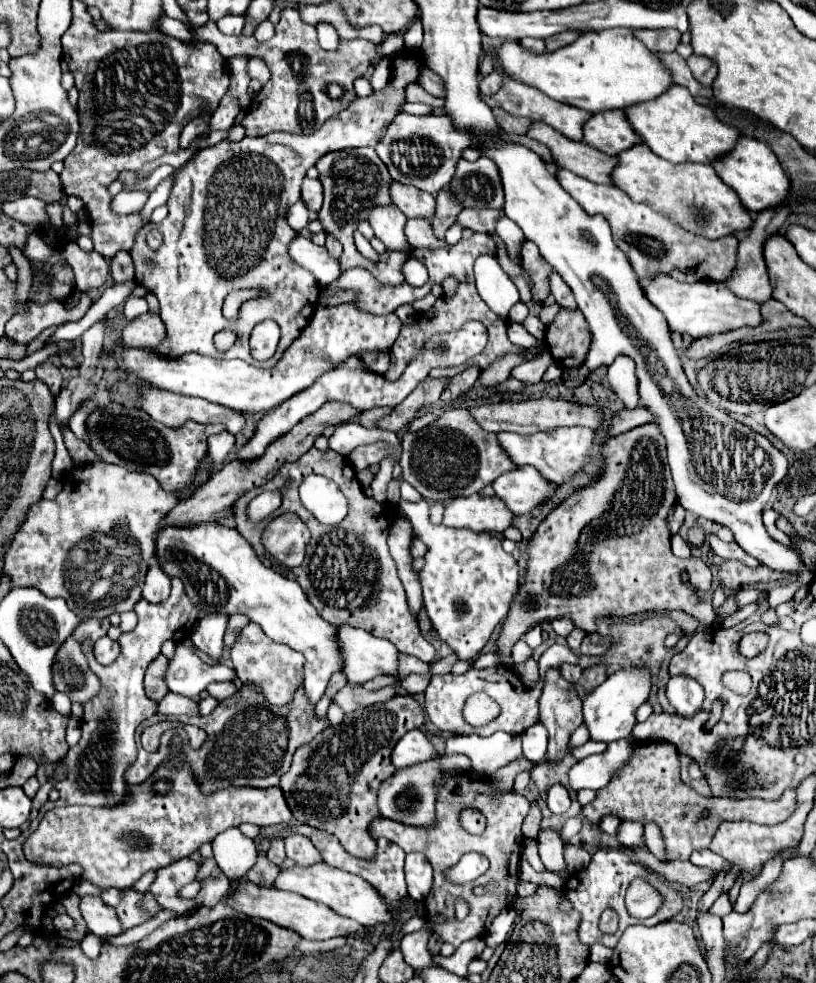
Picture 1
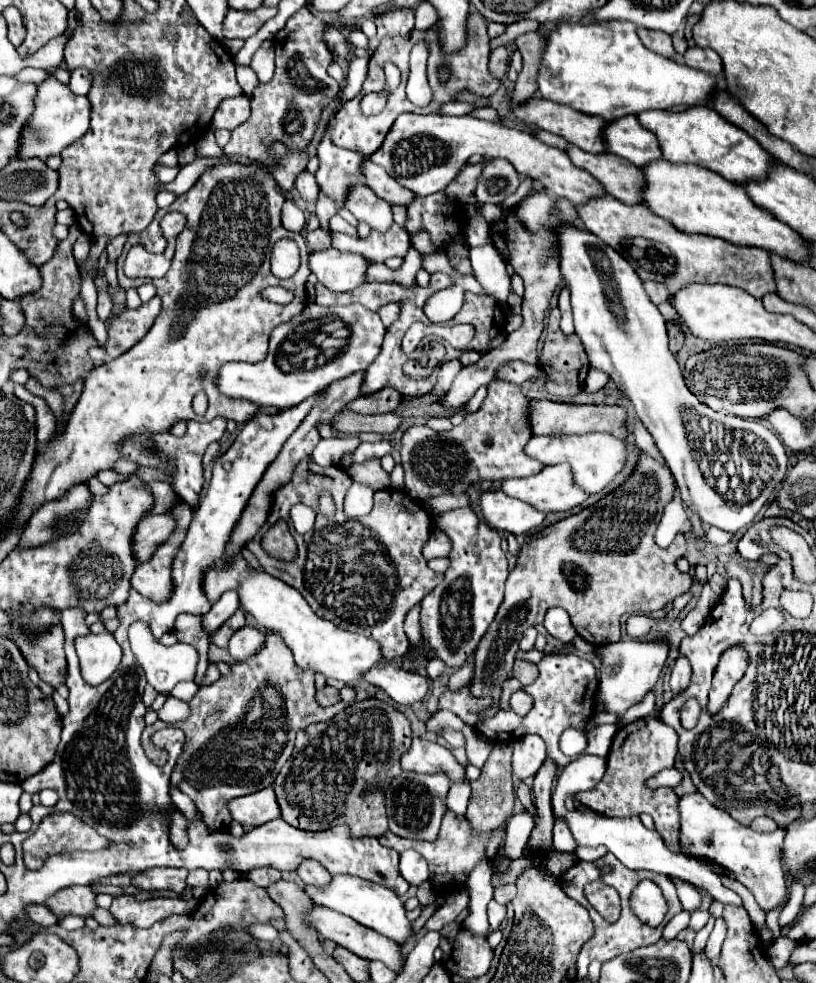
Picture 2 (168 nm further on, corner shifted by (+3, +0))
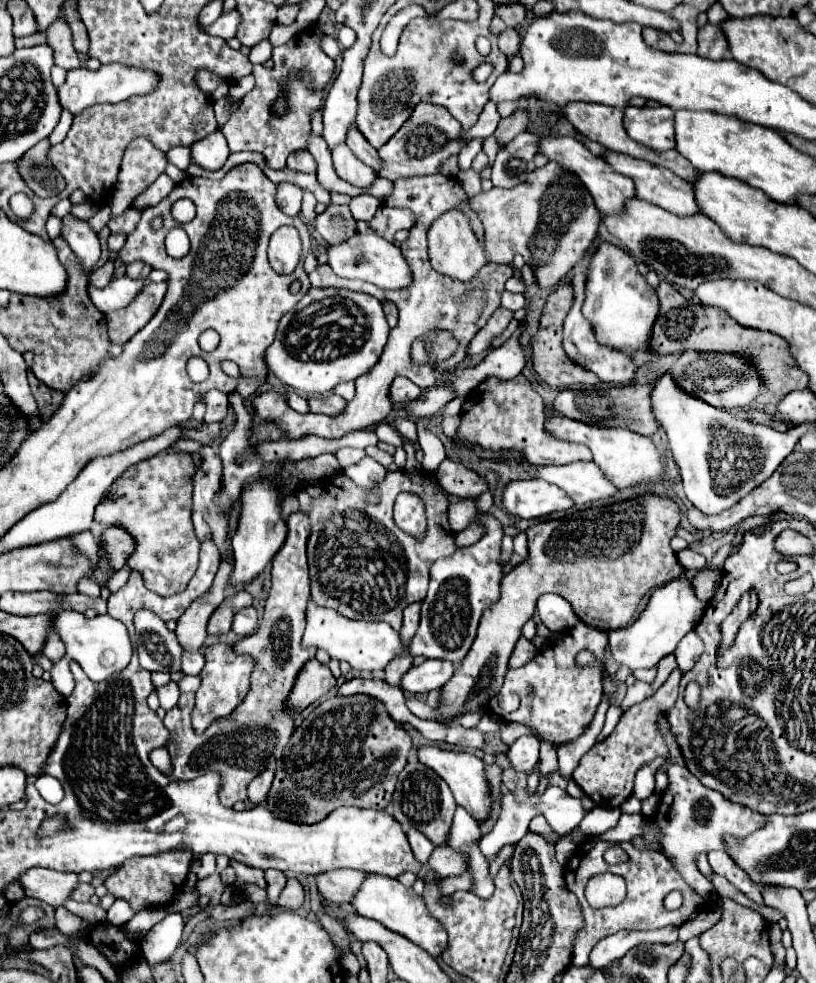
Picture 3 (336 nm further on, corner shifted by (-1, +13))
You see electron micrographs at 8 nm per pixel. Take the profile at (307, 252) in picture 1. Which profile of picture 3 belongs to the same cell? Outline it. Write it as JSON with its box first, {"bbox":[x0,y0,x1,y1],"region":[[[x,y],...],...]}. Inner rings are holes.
{"bbox":[329,233,411,289],"region":[[[355,233],[349,241],[341,245],[329,247],[329,265],[331,269],[345,279],[361,279],[373,285],[381,285],[387,289],[401,289],[409,285],[411,281],[411,269],[401,253],[401,249],[395,243],[389,243],[383,237],[377,237],[377,233]]]}

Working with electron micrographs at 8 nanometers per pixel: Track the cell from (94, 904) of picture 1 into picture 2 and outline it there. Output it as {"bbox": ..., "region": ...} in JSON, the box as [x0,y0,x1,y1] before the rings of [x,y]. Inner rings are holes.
{"bbox":[45,886,97,918],"region":[[[71,886],[71,888],[59,890],[45,904],[49,906],[49,910],[55,910],[59,918],[63,918],[67,914],[89,918],[97,910],[95,892],[91,890],[91,886]]]}

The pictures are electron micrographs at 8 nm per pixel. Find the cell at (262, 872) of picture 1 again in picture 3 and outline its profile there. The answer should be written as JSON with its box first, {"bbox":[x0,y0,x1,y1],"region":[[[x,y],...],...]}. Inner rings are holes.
{"bbox":[277,879,305,911],"region":[[[289,879],[285,889],[279,895],[277,905],[283,909],[289,909],[289,911],[297,911],[303,905],[303,897],[305,897],[303,885],[297,879]]]}

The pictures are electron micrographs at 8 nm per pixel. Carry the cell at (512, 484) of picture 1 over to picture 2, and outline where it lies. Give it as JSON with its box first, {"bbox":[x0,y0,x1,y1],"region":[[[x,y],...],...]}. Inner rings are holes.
{"bbox":[501,464,587,512],"region":[[[565,464],[545,466],[539,474],[527,478],[507,478],[501,482],[501,490],[539,512],[563,512],[587,500],[587,494],[573,484],[571,470]]]}

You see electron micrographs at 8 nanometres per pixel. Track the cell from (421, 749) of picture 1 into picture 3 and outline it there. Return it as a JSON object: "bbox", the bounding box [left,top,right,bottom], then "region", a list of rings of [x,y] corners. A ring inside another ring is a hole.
{"bbox":[419,747,493,823],"region":[[[421,747],[419,749],[419,761],[427,767],[431,767],[451,789],[457,805],[465,807],[469,811],[469,815],[477,821],[477,823],[485,823],[487,819],[491,819],[491,811],[493,811],[493,801],[491,801],[491,789],[489,789],[489,781],[485,775],[485,763],[471,755],[471,753],[453,753],[453,751],[443,751],[439,747]]]}

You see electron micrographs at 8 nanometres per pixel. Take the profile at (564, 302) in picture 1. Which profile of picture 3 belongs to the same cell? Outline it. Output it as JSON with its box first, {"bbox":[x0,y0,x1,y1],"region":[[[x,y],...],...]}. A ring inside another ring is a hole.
{"bbox":[563,271,639,383],"region":[[[575,271],[573,273],[571,285],[573,285],[573,291],[575,291],[575,301],[573,301],[573,309],[569,311],[569,315],[565,319],[565,325],[563,325],[563,349],[565,349],[565,355],[573,363],[593,371],[601,381],[631,383],[635,379],[637,371],[639,371],[639,363],[633,357],[629,357],[625,351],[617,351],[617,349],[611,349],[607,345],[597,343],[591,321],[585,319],[583,313],[581,313],[581,307],[583,307],[583,301],[585,301],[585,281],[587,281],[587,271]]]}

